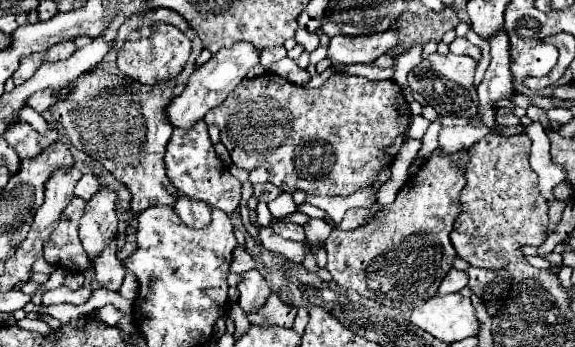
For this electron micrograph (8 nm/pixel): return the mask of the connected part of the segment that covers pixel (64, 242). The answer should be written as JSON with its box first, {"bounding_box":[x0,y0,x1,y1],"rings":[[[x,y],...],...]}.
{"bounding_box":[45,198,91,272],"rings":[[[73,198],[69,206],[61,212],[57,228],[45,242],[45,260],[55,266],[69,268],[69,272],[81,272],[85,266],[91,264],[77,236],[83,210],[85,210],[85,200]]]}

